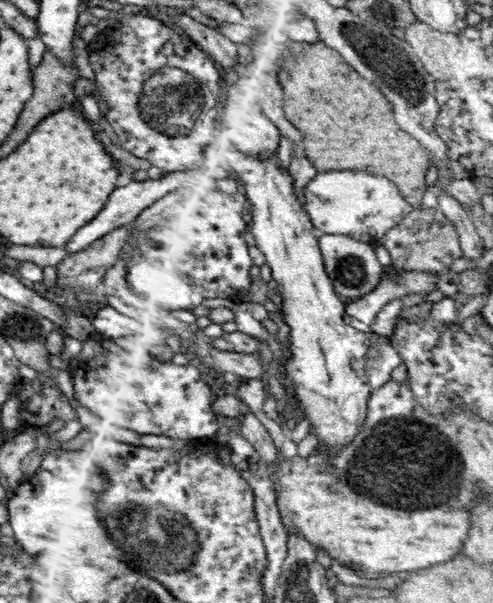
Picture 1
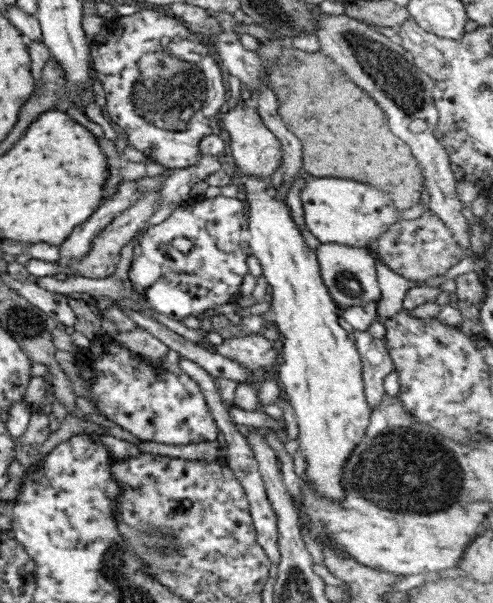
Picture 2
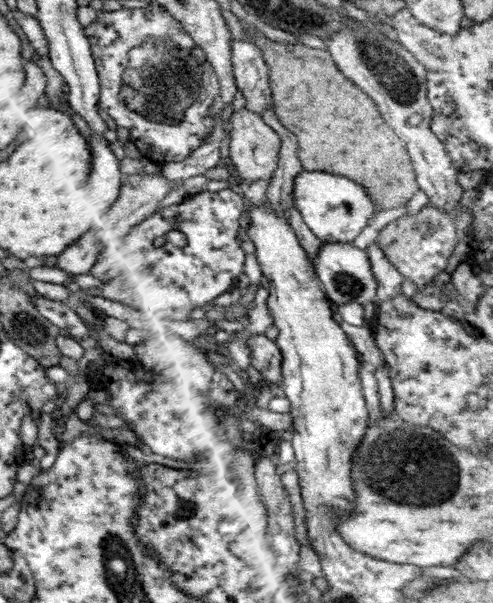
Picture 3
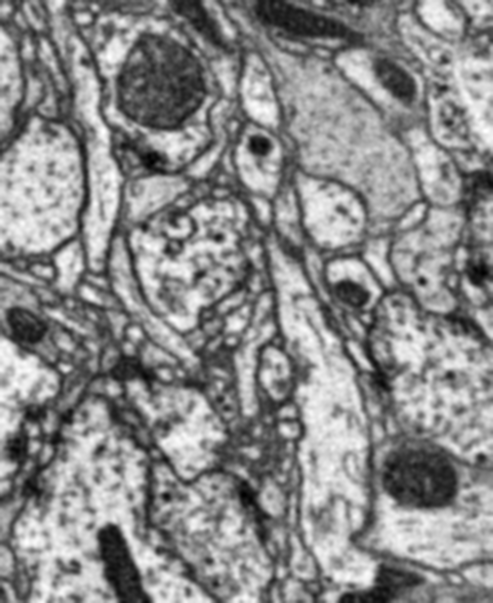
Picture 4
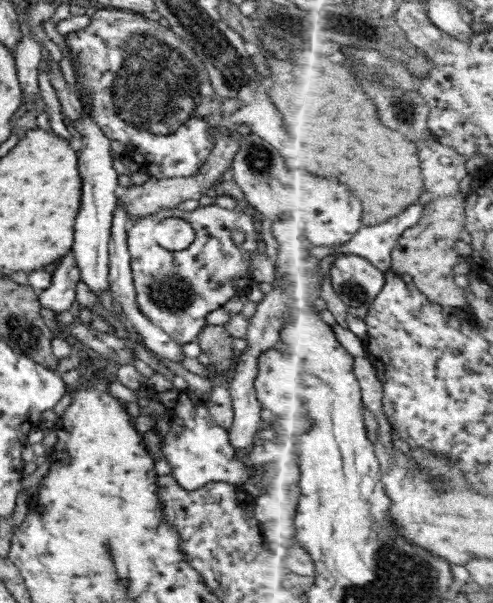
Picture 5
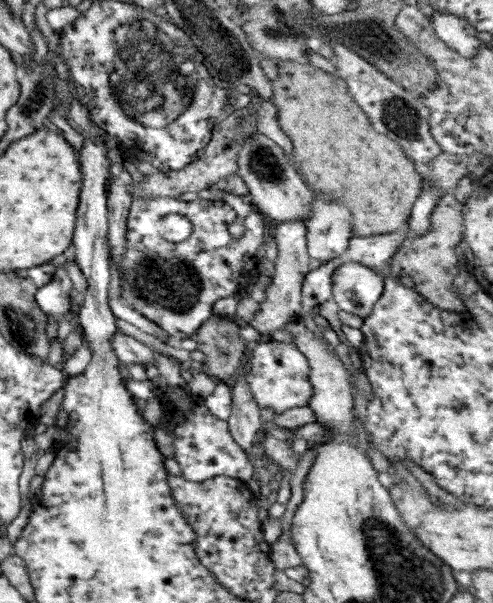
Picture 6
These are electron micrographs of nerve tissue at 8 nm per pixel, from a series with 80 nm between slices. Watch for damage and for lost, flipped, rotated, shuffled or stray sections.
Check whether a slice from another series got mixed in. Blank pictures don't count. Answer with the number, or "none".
none

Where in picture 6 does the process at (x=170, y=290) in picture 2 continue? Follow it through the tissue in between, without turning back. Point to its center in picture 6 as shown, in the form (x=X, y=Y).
(x=174, y=285)

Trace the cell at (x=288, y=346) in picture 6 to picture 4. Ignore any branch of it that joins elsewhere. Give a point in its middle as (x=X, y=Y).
(x=275, y=376)

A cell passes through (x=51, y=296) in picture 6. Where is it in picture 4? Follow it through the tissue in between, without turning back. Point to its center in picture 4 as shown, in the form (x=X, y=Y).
(x=70, y=262)

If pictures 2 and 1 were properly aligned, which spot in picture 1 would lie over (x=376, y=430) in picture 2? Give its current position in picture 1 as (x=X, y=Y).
(x=378, y=424)

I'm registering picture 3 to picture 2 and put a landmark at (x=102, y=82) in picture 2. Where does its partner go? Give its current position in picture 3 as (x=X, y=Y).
(x=99, y=76)

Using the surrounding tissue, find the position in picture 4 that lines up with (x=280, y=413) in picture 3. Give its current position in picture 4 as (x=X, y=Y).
(x=283, y=419)

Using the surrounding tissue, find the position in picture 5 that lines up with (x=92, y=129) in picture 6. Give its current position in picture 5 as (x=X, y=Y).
(x=91, y=136)

